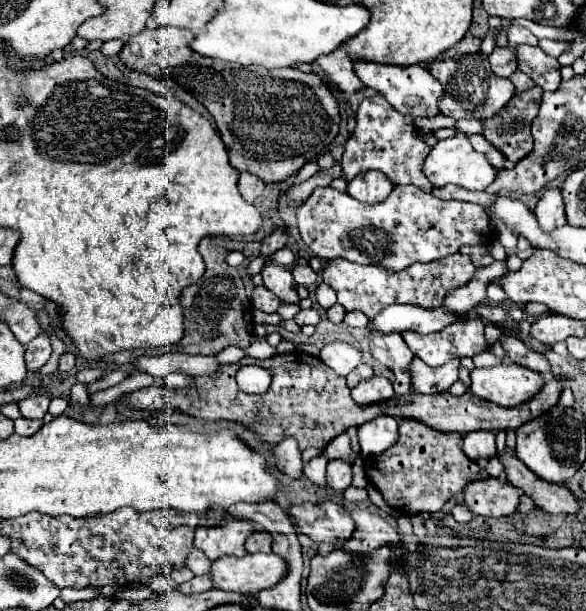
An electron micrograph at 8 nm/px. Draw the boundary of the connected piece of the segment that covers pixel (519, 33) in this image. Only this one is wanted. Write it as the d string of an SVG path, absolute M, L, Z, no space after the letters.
M512 25L512 27L508 29L508 43L510 43L510 47L520 45L520 43L538 45L538 39L536 39L528 29L524 29L524 27L520 27L520 25Z

